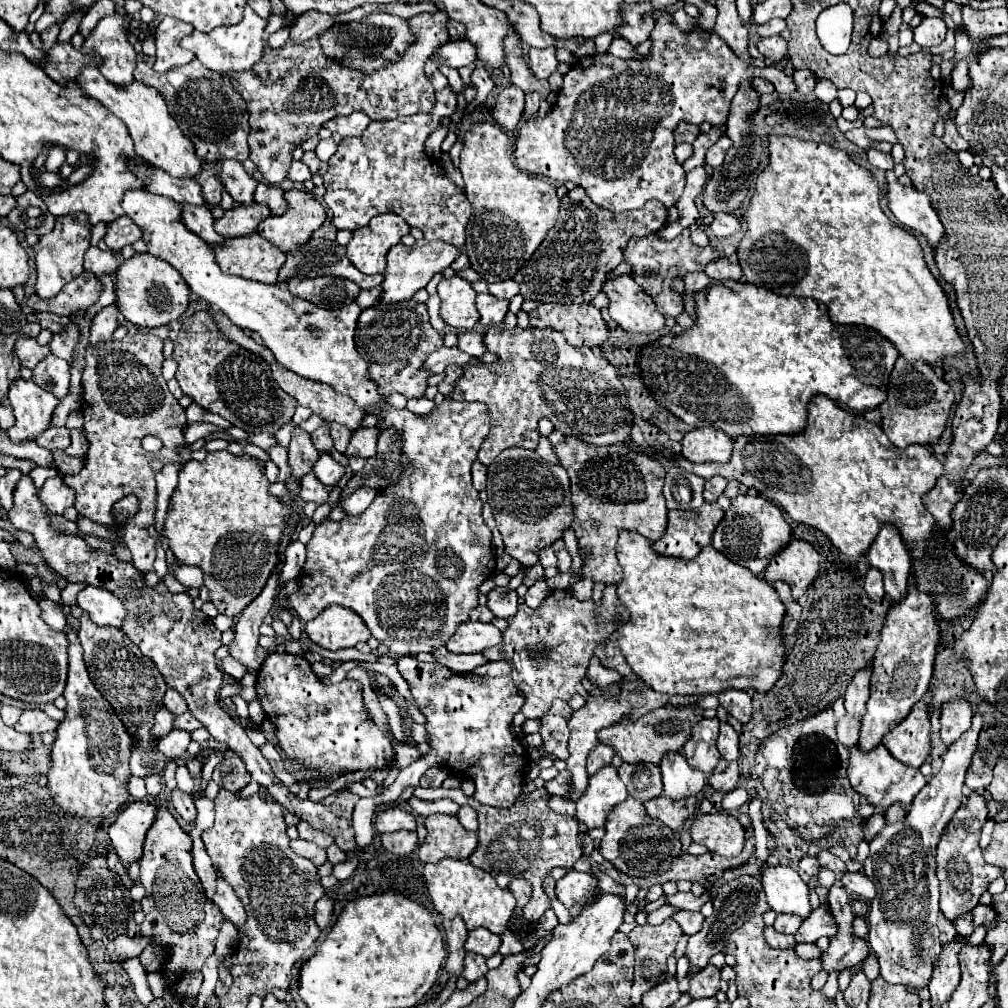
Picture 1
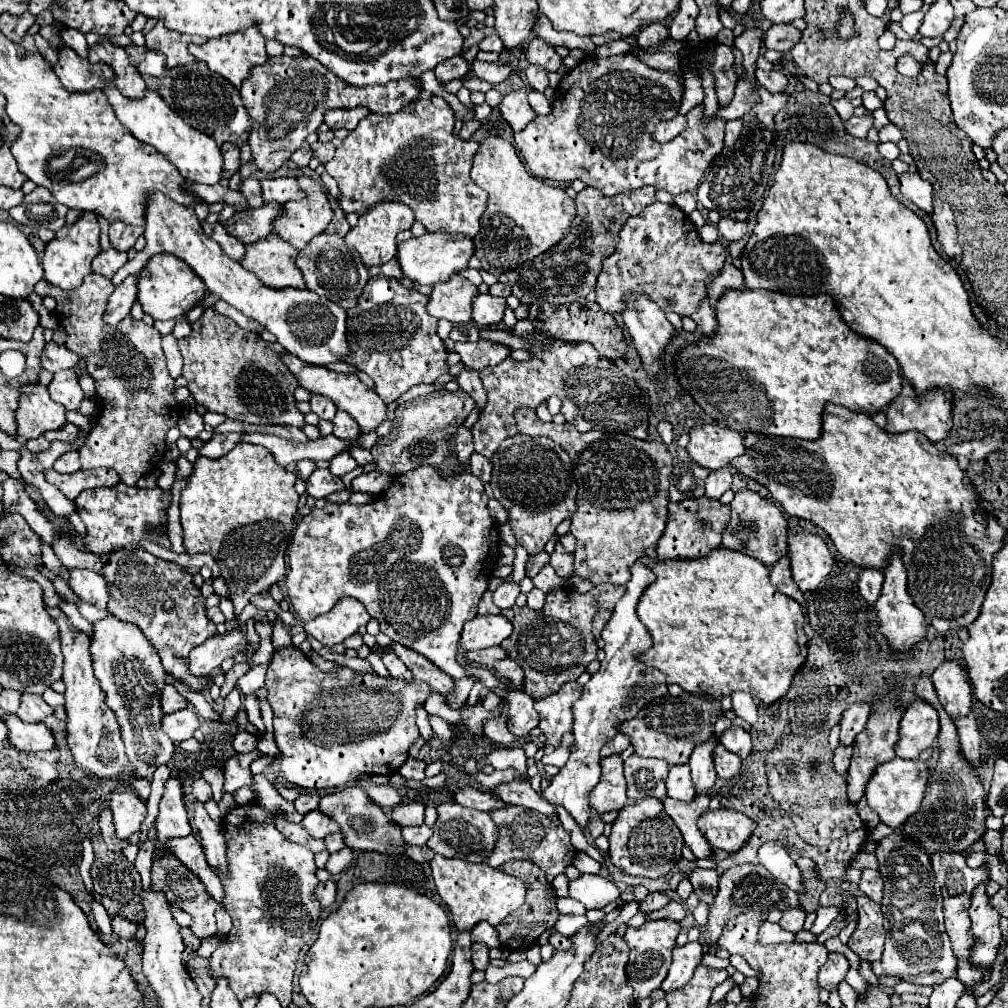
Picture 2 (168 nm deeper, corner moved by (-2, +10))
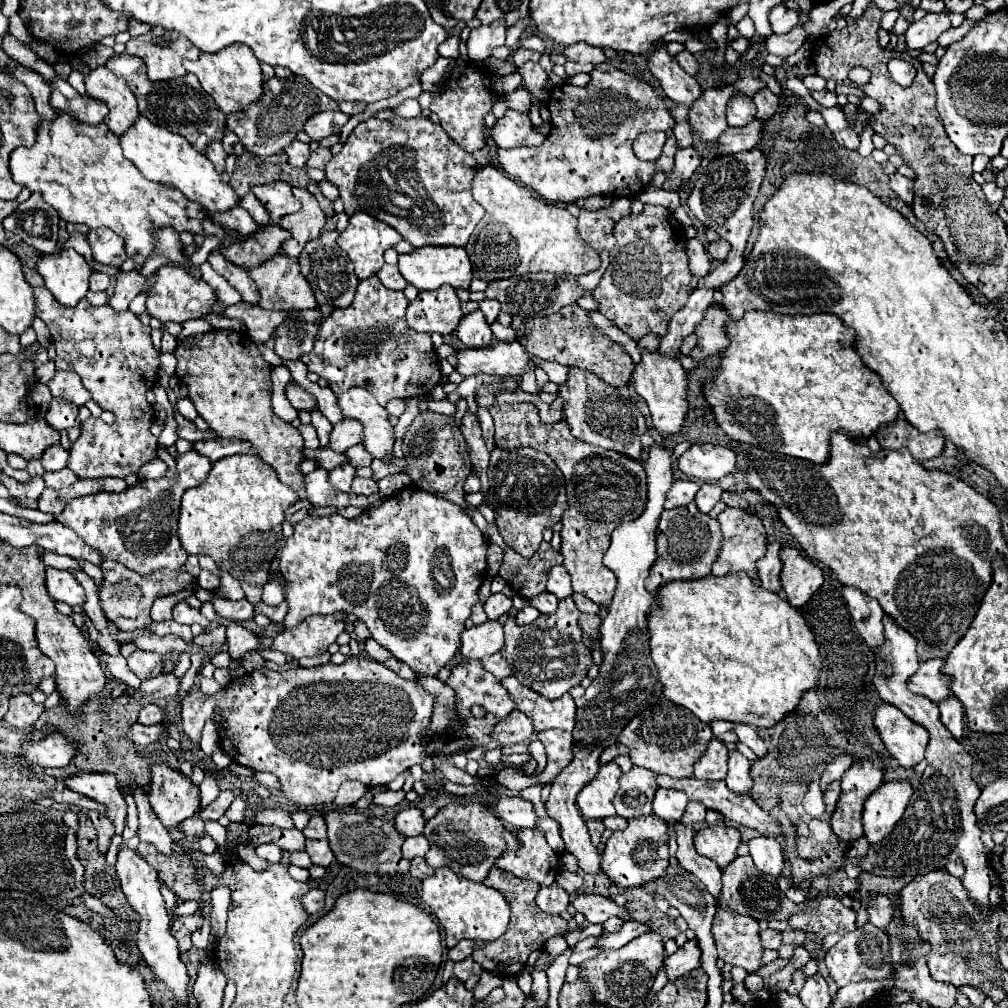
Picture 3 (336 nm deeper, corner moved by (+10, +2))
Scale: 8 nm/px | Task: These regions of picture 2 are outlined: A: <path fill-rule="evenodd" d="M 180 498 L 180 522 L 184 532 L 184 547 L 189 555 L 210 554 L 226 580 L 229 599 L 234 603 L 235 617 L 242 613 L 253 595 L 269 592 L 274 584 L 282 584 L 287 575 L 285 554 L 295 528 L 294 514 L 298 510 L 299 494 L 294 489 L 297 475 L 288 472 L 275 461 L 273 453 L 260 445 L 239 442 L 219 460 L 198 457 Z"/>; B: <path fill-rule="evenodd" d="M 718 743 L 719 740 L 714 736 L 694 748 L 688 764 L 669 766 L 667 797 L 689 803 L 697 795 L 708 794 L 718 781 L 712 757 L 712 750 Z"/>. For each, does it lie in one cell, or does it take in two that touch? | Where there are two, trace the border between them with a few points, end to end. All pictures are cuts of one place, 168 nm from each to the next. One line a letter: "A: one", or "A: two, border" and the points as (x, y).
A: one
B: two, border (686, 764), (689, 766), (690, 777), (696, 795)

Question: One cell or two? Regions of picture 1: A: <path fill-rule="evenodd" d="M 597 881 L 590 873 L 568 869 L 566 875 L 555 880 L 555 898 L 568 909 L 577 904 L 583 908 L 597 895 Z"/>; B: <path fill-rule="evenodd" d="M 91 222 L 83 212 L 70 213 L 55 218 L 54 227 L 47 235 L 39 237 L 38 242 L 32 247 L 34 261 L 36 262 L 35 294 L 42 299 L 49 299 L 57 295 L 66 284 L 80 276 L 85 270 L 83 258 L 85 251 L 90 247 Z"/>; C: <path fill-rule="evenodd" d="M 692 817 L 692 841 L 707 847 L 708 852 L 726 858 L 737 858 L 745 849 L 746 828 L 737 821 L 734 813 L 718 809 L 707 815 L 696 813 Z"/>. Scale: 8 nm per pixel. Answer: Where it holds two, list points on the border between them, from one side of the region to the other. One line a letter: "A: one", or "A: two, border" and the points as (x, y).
A: one
B: one
C: one

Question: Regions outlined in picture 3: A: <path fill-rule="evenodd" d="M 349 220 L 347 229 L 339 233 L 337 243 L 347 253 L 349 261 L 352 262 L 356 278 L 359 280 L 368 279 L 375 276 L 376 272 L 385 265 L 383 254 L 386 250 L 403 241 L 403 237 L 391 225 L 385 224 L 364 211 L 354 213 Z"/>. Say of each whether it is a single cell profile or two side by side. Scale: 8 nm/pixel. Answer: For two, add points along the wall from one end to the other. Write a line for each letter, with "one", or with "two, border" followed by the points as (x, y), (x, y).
A: one

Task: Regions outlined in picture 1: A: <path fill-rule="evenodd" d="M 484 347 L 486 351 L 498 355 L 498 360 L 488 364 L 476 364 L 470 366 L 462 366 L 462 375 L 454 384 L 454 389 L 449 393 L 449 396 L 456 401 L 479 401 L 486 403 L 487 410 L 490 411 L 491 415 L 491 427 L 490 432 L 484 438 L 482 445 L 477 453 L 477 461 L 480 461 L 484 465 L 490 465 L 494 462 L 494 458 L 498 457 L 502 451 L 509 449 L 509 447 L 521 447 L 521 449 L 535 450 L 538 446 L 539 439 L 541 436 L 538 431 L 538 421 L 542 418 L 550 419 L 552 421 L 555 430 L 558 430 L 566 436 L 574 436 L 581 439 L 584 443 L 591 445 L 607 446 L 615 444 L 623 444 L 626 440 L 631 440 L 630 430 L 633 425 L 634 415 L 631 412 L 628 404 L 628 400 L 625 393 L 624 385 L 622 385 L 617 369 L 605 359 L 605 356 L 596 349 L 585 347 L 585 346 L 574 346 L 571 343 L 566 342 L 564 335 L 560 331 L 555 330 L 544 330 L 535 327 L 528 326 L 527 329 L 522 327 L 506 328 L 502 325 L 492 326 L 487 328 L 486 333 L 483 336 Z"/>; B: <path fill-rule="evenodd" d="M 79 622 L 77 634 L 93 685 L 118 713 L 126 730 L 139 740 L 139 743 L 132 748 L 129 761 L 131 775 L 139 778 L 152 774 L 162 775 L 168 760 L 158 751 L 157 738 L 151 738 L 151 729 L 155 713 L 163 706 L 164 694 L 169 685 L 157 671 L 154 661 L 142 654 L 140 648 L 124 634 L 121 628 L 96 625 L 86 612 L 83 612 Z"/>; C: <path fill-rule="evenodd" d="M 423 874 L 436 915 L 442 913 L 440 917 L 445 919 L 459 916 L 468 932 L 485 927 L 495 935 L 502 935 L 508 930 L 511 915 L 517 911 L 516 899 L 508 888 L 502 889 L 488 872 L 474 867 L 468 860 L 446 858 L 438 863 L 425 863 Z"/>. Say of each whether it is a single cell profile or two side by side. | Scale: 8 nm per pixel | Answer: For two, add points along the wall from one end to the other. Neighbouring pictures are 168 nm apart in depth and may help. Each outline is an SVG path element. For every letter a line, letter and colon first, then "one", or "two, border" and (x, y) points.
A: one
B: one
C: one

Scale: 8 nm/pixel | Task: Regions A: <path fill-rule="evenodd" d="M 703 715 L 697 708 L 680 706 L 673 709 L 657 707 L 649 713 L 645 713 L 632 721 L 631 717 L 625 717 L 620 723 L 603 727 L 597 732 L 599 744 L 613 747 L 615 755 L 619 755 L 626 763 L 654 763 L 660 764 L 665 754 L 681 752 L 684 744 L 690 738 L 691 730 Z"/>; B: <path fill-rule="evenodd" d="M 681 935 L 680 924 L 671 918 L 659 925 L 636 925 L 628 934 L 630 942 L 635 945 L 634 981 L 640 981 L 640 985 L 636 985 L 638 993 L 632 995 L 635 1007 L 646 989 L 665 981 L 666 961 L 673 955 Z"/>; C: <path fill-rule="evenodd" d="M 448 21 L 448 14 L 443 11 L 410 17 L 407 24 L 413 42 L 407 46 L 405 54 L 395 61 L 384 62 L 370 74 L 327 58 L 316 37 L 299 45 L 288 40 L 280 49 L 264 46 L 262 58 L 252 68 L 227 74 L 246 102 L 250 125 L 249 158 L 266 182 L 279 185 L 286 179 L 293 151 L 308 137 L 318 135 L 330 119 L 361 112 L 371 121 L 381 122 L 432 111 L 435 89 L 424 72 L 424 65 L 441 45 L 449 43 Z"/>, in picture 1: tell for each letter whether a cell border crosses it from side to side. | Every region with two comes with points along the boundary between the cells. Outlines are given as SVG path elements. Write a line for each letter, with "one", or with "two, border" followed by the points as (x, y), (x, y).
A: one
B: one
C: one

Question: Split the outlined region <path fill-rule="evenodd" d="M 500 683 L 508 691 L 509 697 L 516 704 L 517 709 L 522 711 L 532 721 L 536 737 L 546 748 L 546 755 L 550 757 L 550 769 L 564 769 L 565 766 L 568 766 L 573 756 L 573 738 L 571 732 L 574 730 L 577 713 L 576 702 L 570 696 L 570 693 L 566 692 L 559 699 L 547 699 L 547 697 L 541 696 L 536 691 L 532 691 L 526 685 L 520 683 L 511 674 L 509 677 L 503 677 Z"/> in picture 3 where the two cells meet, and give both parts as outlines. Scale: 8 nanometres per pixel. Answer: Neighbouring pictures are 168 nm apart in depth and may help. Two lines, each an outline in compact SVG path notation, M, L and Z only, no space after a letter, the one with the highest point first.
M511 674L503 677L500 683L508 691L517 709L532 721L536 735L551 728L569 732L574 730L577 705L569 692L559 699L547 699L520 683Z
M551 728L536 735L550 757L550 769L564 769L572 759L573 738L569 731Z

